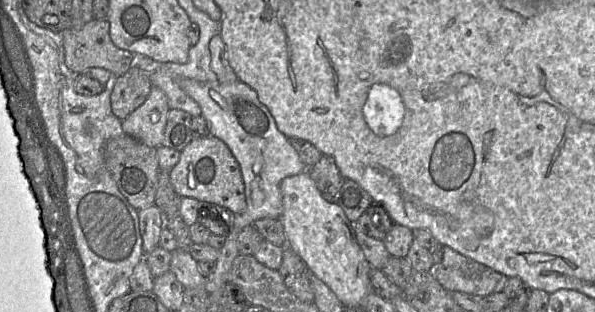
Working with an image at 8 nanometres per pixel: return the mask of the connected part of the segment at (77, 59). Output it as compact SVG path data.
M92 19L80 29L68 29L62 32L65 63L75 74L82 74L90 68L104 68L113 76L125 74L135 64L134 53L118 48L110 37L110 23L107 19Z

